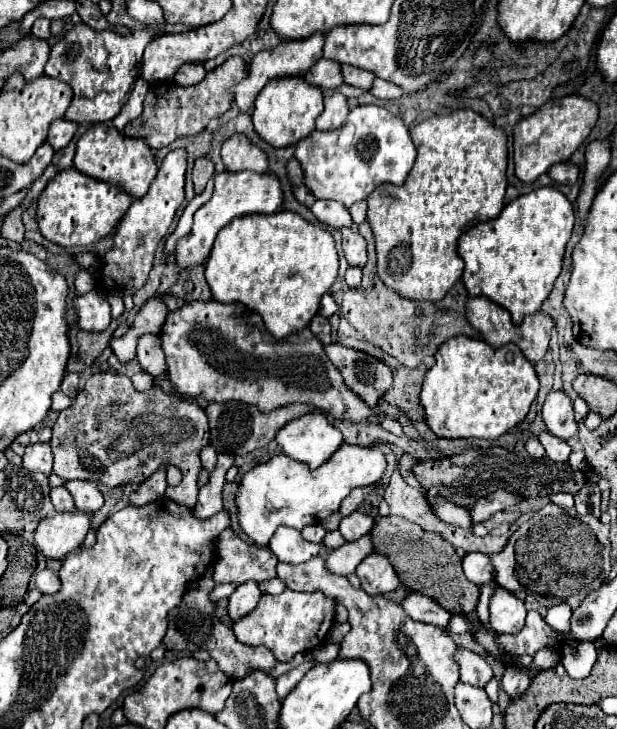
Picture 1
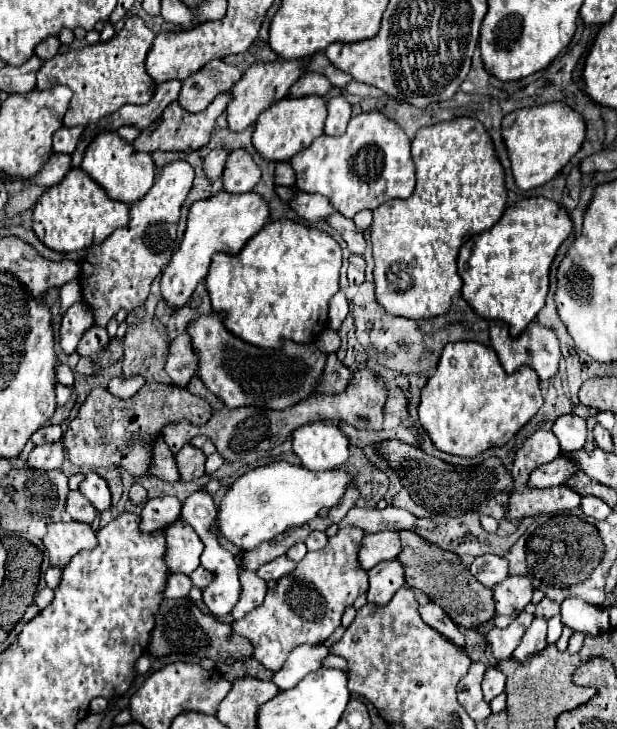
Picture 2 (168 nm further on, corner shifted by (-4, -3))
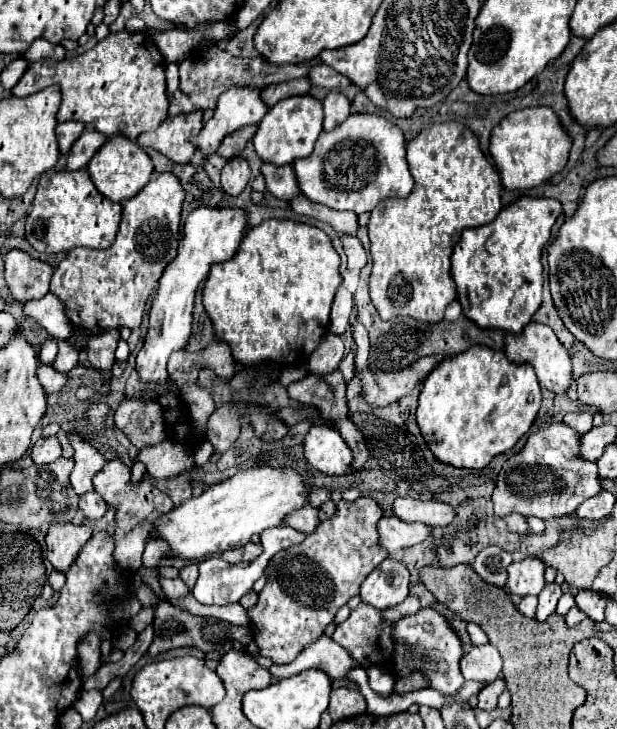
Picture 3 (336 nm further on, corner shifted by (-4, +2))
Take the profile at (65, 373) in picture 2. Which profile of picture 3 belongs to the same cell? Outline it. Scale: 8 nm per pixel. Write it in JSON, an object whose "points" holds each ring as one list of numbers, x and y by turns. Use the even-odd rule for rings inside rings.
{"points":[[47,339,43,341,41,345,41,351,39,351,39,359,45,363,45,365,51,365,51,361,55,361,55,355,57,355,57,339]]}

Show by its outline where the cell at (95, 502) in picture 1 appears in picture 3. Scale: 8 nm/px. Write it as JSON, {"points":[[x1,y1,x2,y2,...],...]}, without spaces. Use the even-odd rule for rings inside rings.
{"points":[[119,459,109,461,93,477,93,485,95,485,95,491,115,509,115,549,113,549,113,559,117,561,117,565,121,565,121,567,125,567,129,571,137,571,141,567,141,555,143,555,145,543,149,539,149,531,151,531,155,515,171,511,173,501,169,499,167,493,163,493,159,487,155,487,149,479,133,483,131,481,131,469]]}

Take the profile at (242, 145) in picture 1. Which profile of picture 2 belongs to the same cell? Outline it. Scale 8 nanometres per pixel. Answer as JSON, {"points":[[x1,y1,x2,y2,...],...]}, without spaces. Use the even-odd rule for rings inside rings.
{"points":[[243,148,233,150,225,162,223,186,227,192,249,192,261,180,261,168]]}

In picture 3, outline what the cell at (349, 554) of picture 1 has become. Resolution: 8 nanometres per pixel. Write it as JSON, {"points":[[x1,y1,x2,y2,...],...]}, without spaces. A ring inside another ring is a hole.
{"points":[[383,517,383,521,379,521,381,541,389,553,425,541,431,531,433,529,425,523,405,523,399,517]]}

